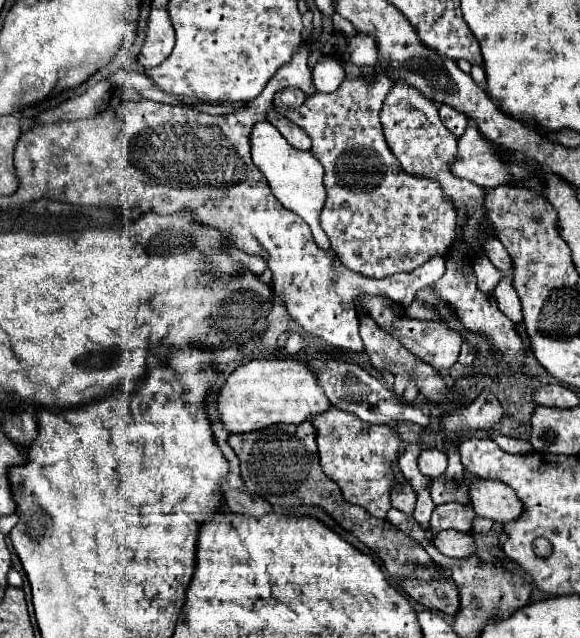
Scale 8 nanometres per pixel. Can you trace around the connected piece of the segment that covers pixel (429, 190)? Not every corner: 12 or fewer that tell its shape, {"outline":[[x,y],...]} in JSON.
{"outline":[[345,79],[281,111],[325,167],[319,221],[345,267],[413,271],[455,239],[439,181],[403,173]]}

